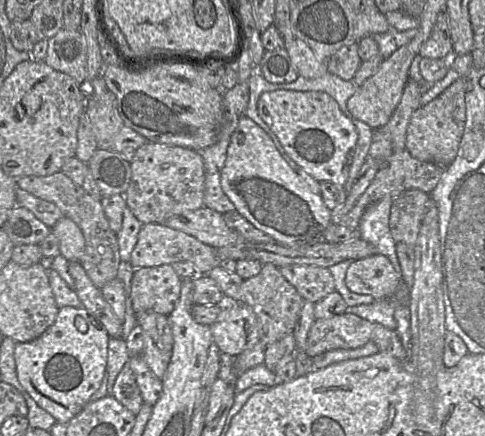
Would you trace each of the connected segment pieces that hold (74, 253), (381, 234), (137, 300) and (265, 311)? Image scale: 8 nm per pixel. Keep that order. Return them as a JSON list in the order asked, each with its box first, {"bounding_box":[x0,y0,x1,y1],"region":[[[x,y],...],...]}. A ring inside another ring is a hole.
[{"bounding_box":[51,216,85,262],"region":[[[62,216],[51,230],[58,238],[60,255],[68,262],[80,262],[85,247],[81,229],[72,220]]]},{"bounding_box":[360,195,401,274],"region":[[[386,195],[370,205],[360,221],[360,238],[369,242],[375,249],[375,254],[386,256],[401,274],[401,267],[396,250],[397,243],[392,237],[389,220],[391,206],[394,201],[392,195]]]},{"bounding_box":[129,264,182,315],"region":[[[170,264],[135,269],[129,293],[134,312],[137,314],[141,311],[155,311],[169,315],[179,299],[181,283],[182,278],[175,272]]]},{"bounding_box":[238,264,304,345],"region":[[[263,264],[257,275],[243,280],[238,290],[238,298],[239,303],[248,305],[257,315],[260,322],[261,340],[267,345],[293,332],[304,302],[295,287],[273,264]]]}]

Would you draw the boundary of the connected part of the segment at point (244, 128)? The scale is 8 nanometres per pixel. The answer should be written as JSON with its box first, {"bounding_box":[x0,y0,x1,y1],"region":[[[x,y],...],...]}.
{"bounding_box":[221,115,331,247],"region":[[[245,115],[230,137],[221,188],[236,211],[276,243],[299,247],[324,241],[322,234],[331,223],[331,210],[283,159],[269,135]]]}

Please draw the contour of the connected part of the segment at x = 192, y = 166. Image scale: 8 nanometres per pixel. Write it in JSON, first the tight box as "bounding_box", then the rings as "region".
{"bounding_box":[124,142,204,223],"region":[[[146,142],[130,157],[131,179],[124,193],[126,207],[142,223],[161,223],[203,206],[204,161],[195,151],[169,144]]]}

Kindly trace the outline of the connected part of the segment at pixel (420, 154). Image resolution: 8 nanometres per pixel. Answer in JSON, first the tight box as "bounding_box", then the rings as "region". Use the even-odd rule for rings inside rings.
{"bounding_box":[406,76,466,167],"region":[[[460,76],[435,99],[414,112],[406,136],[406,149],[413,157],[443,167],[455,160],[466,124],[466,82],[466,77]]]}

